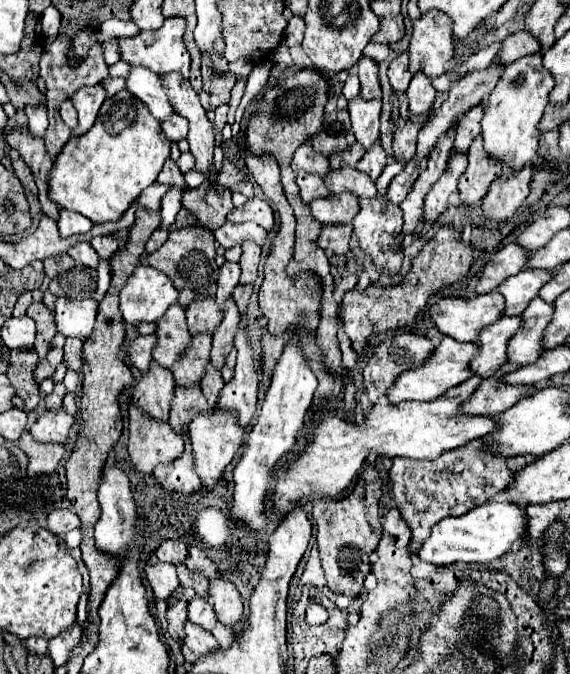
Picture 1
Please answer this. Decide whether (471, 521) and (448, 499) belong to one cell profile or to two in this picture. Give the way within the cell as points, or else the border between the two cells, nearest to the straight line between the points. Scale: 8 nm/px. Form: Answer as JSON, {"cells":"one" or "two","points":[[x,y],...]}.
{"cells":"two","points":[[430,537],[432,526],[438,523],[439,519],[463,516],[475,507],[487,504],[489,501],[494,500],[494,498],[500,497]]}

